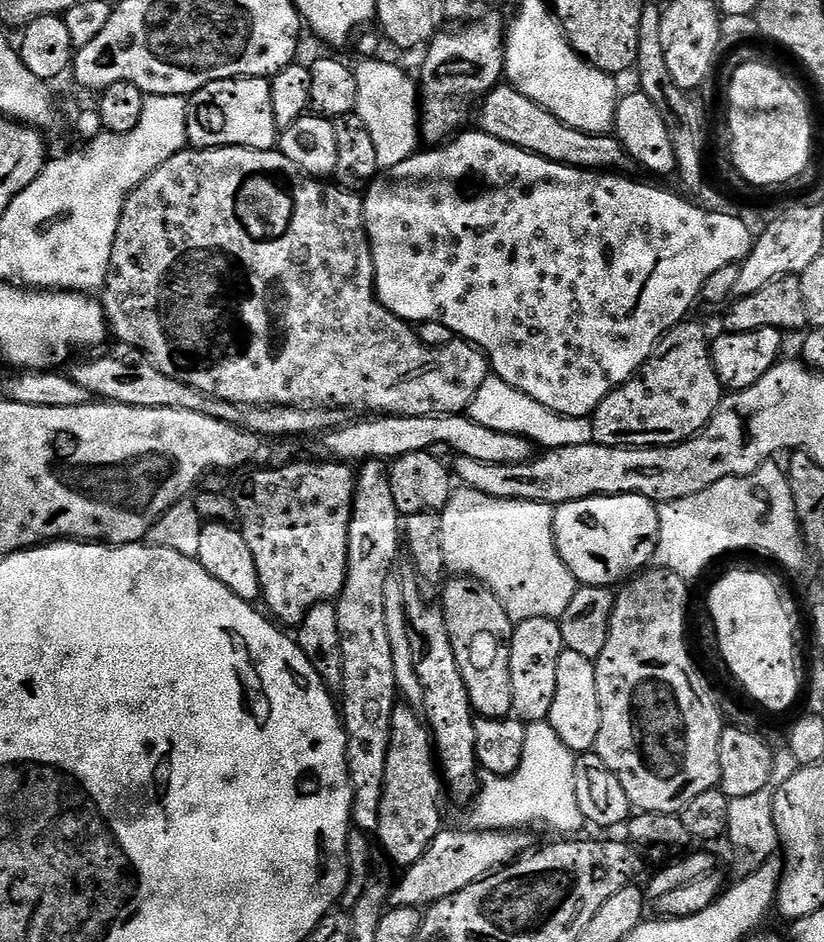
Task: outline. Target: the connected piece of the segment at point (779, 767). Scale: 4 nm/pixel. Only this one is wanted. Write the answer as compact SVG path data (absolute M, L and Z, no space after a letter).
M779 748L773 753L772 776L769 787L763 788L749 797L731 800L729 821L727 822L727 843L732 848L732 872L735 879L741 880L758 870L779 851L779 836L774 825L773 798L775 789L782 782L788 782L797 770L802 767L798 758L786 748Z

